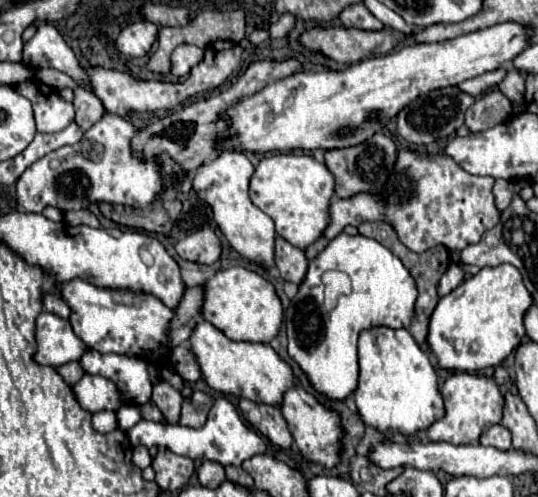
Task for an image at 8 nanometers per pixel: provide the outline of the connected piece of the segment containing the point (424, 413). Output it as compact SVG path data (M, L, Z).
M383 325L359 333L359 383L353 395L365 425L383 433L413 435L445 413L435 367L407 329L393 331Z

